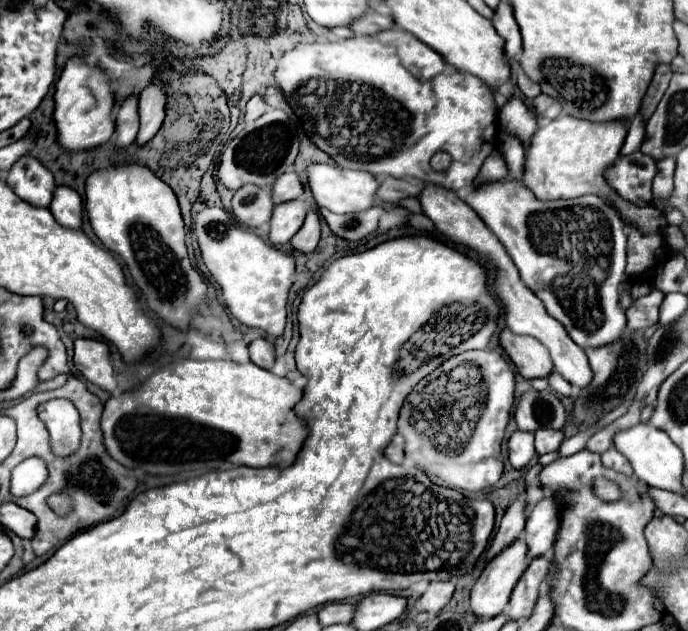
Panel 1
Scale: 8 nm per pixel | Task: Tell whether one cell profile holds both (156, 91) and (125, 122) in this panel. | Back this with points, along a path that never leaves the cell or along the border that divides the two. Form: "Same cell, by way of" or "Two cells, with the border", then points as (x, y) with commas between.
Two cells, with the border (135, 144), (135, 140), (140, 126), (138, 115), (138, 97)

